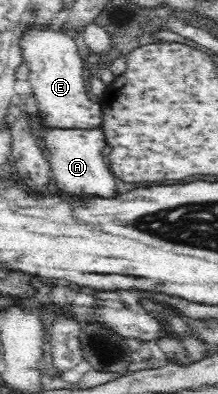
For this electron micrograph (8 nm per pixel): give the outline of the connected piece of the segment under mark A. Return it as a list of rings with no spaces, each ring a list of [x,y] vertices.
[[[32,105],[26,114],[27,128],[39,143],[43,157],[49,166],[50,180],[56,183],[61,191],[76,195],[102,195],[110,197],[116,194],[116,177],[104,163],[102,151],[106,146],[105,136],[98,125],[93,127],[64,129],[43,123],[42,115],[36,105]]]

